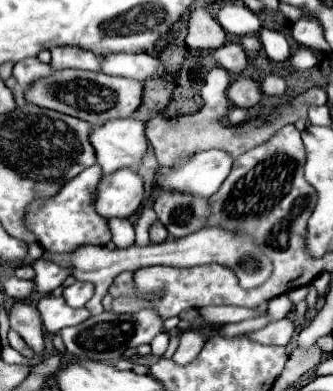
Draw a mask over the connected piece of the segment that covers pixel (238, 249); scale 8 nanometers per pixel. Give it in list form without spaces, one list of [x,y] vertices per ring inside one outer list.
[[[203,228],[201,232],[193,232],[193,234],[183,236],[183,238],[167,238],[161,244],[155,244],[155,242],[151,242],[147,246],[133,244],[129,248],[115,248],[115,250],[109,250],[105,246],[81,246],[73,254],[47,254],[45,252],[43,258],[49,258],[61,266],[71,264],[73,266],[71,274],[77,280],[95,284],[95,296],[85,306],[91,310],[91,314],[101,314],[104,311],[103,296],[121,272],[137,272],[139,268],[145,268],[145,266],[163,264],[163,266],[183,268],[183,266],[199,266],[199,264],[219,262],[223,266],[229,266],[237,274],[239,284],[243,288],[255,288],[255,286],[263,284],[271,274],[269,260],[261,254],[261,250],[247,236],[239,236],[239,234],[227,232],[223,228]]]

